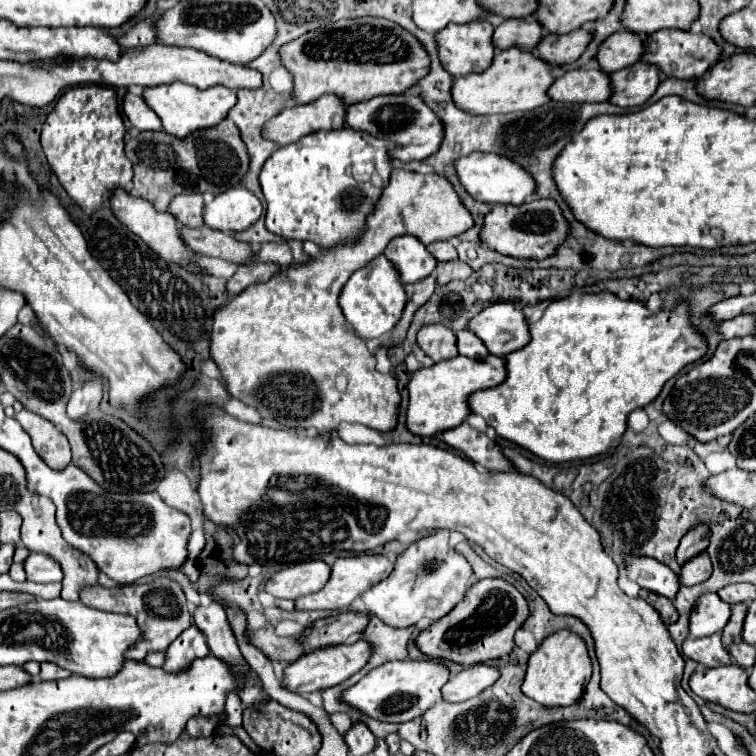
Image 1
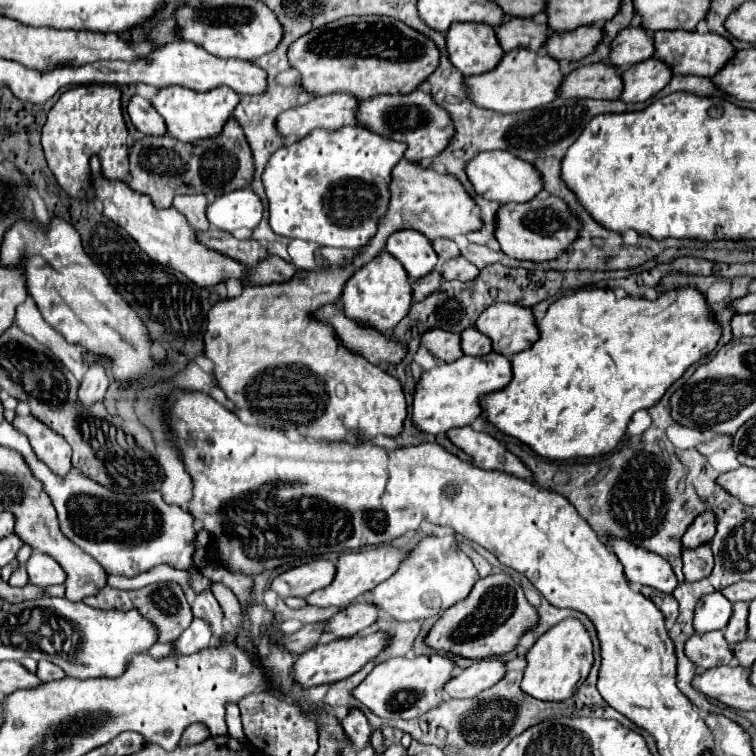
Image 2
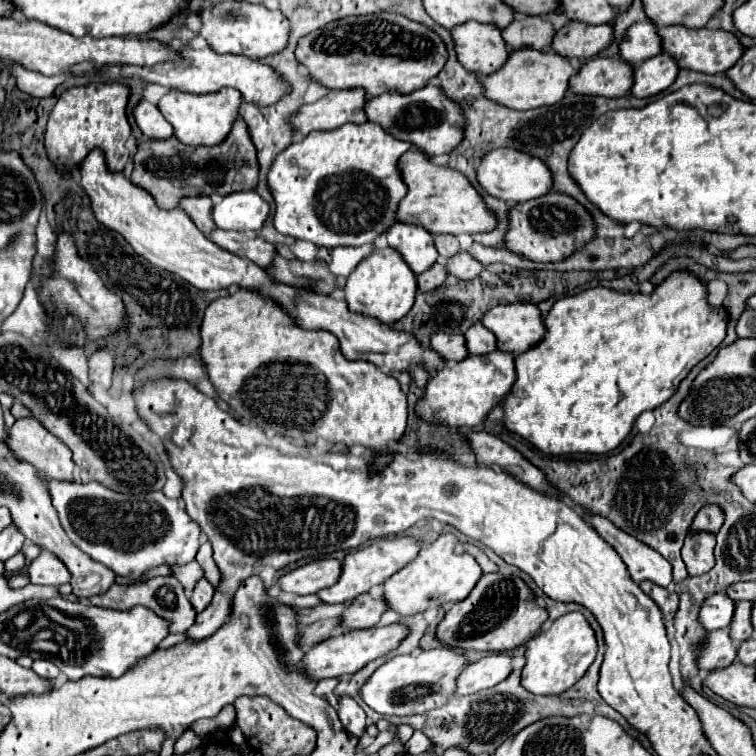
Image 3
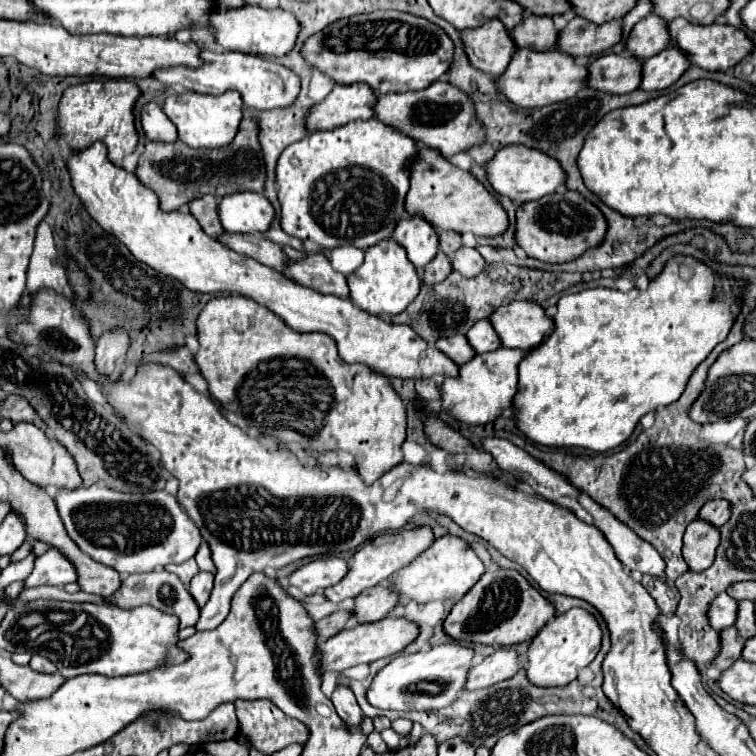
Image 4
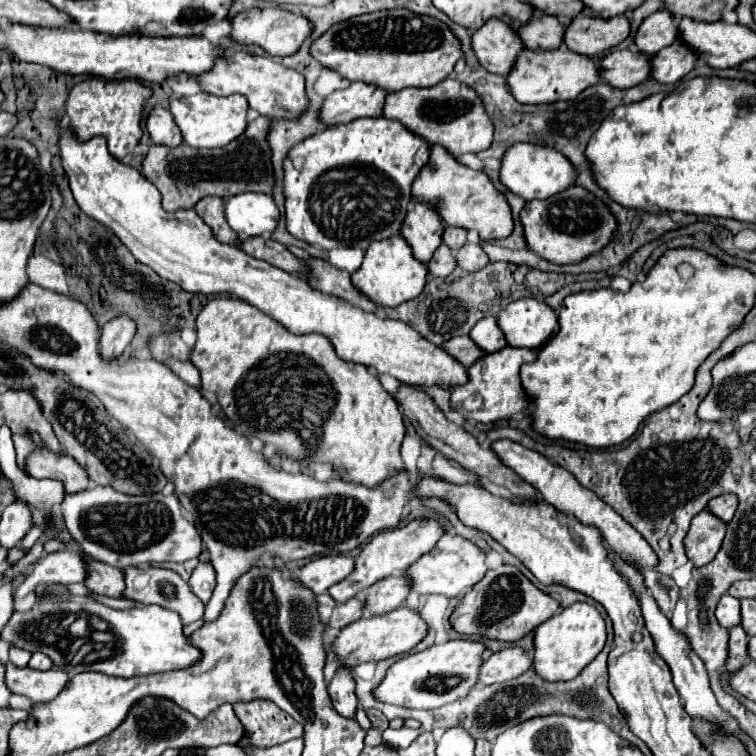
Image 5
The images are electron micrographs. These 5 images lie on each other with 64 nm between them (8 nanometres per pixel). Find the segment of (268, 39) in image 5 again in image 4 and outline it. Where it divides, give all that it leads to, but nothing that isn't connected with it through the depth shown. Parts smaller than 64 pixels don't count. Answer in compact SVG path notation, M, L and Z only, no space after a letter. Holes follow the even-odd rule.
M240 6L240 8L228 8L222 12L212 12L210 14L210 26L214 28L214 40L218 46L224 50L234 50L234 52L244 52L244 54L262 54L262 56L284 56L292 50L296 36L300 32L300 24L296 18L282 10L266 10L262 6Z

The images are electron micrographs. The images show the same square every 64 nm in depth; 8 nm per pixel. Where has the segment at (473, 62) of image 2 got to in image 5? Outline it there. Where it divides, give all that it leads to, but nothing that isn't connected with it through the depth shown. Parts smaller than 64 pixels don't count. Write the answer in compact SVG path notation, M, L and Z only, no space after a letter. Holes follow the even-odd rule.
M488 20L472 34L472 50L478 62L492 74L506 76L516 62L518 52L524 48L518 34L502 20Z

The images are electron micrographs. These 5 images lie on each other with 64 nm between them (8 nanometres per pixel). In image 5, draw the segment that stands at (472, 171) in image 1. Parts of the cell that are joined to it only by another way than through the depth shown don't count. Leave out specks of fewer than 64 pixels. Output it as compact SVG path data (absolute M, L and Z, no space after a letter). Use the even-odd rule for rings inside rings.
M520 142L520 144L512 144L500 160L500 184L508 192L514 192L520 198L524 198L526 202L534 200L534 198L554 196L556 192L572 186L574 180L576 180L574 166L568 162L566 156L562 156L554 148Z

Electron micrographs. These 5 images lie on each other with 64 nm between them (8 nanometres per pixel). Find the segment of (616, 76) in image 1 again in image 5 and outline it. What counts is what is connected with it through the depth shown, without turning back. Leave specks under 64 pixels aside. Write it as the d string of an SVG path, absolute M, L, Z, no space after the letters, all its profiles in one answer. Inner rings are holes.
M676 40L672 46L650 58L650 80L660 84L674 84L694 68L694 62L696 54L688 50L688 46L684 46L680 40Z

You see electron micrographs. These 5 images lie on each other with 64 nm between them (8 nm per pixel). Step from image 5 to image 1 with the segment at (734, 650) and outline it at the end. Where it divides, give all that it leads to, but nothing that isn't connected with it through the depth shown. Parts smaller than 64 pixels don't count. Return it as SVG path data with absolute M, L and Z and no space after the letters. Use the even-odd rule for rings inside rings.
M712 634L706 638L688 636L682 644L682 652L684 652L684 656L688 656L708 668L728 666L732 662L732 658L728 656L728 650L720 642L720 634Z

